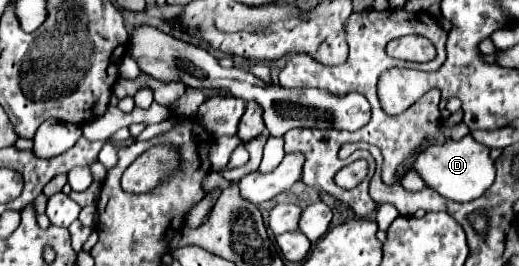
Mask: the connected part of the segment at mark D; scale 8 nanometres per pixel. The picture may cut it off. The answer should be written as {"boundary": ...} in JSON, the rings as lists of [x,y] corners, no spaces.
{"boundary":[[[466,135],[458,141],[448,139],[440,145],[432,145],[424,149],[414,161],[414,171],[424,179],[428,187],[438,191],[442,197],[458,203],[468,203],[482,197],[490,189],[496,177],[494,161],[490,159],[490,149],[474,141],[472,135]]]}

